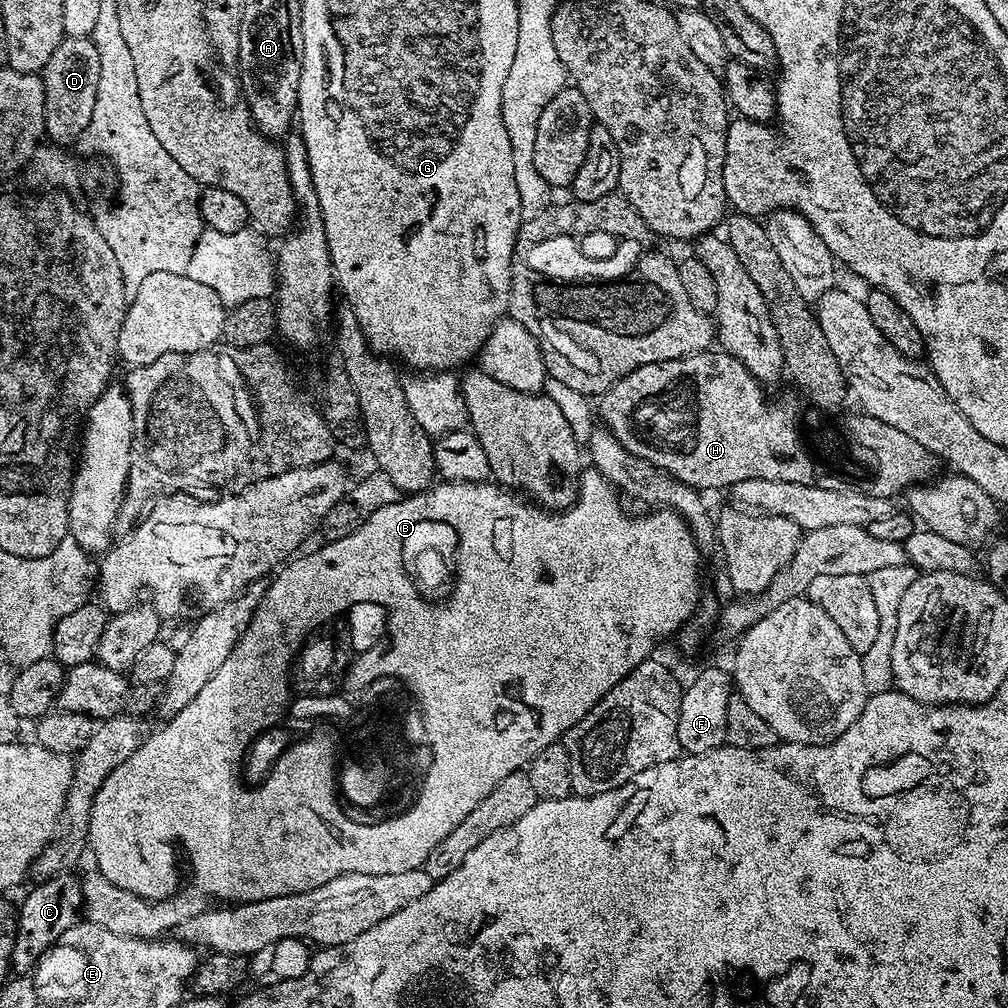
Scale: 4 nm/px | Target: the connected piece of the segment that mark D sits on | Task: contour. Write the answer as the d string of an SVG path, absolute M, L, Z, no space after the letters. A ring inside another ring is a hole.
M69 36L58 46L58 50L54 50L54 54L50 54L42 79L46 94L44 130L53 145L75 145L86 126L90 126L90 118L94 118L94 102L98 98L98 74L101 70L98 46L87 36Z

